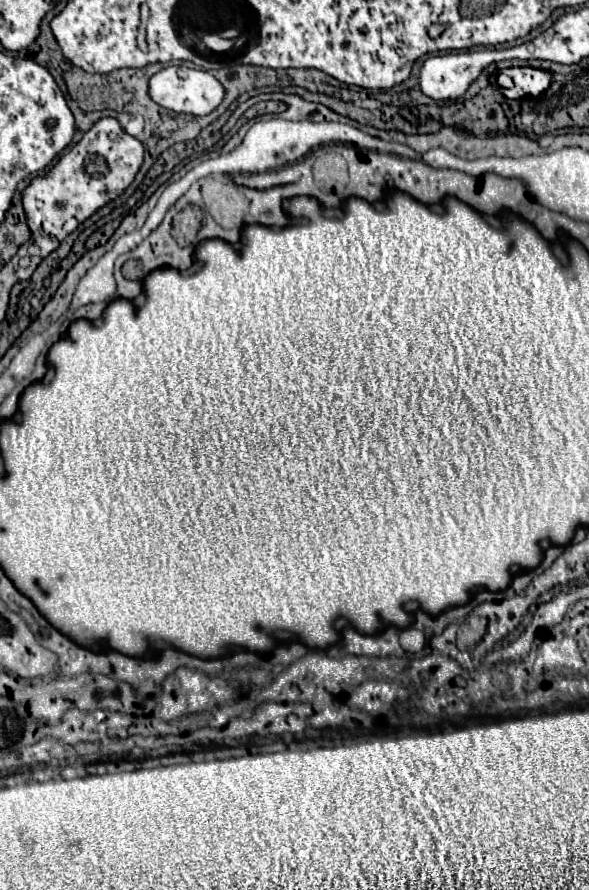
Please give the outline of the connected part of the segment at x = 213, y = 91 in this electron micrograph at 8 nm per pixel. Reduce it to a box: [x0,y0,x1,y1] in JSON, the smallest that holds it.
[150,66,224,116]

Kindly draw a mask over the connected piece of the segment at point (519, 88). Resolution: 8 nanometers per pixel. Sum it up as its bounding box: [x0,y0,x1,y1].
[502,68,552,98]

